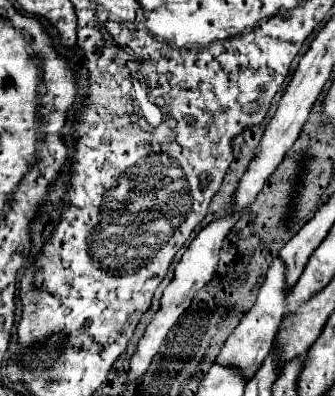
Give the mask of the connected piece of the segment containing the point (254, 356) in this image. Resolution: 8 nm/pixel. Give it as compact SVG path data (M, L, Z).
M276 257L266 273L266 281L262 283L262 287L258 291L258 299L256 299L254 307L242 317L240 325L226 339L222 351L216 357L216 363L242 367L242 371L248 371L248 379L256 373L256 367L260 367L260 363L264 361L264 355L268 355L268 351L272 349L272 341L278 333L278 327L280 327L284 311L286 311L286 299L284 299L286 271L284 269L286 269L284 261L280 257Z

